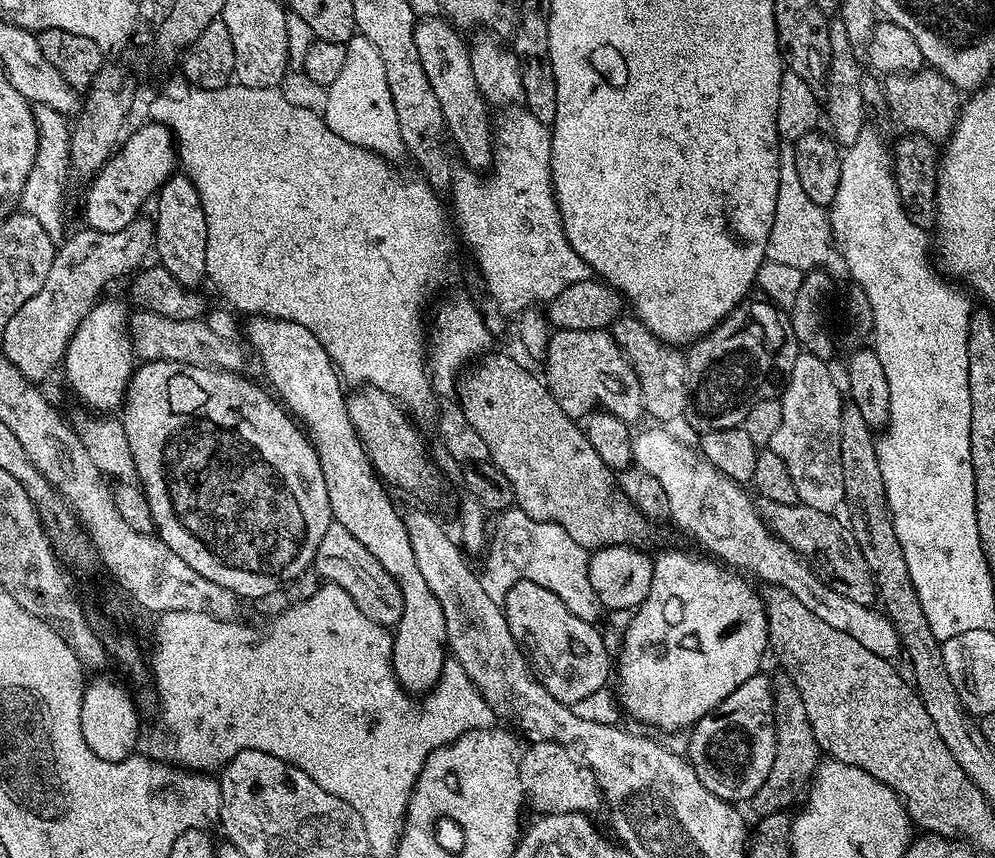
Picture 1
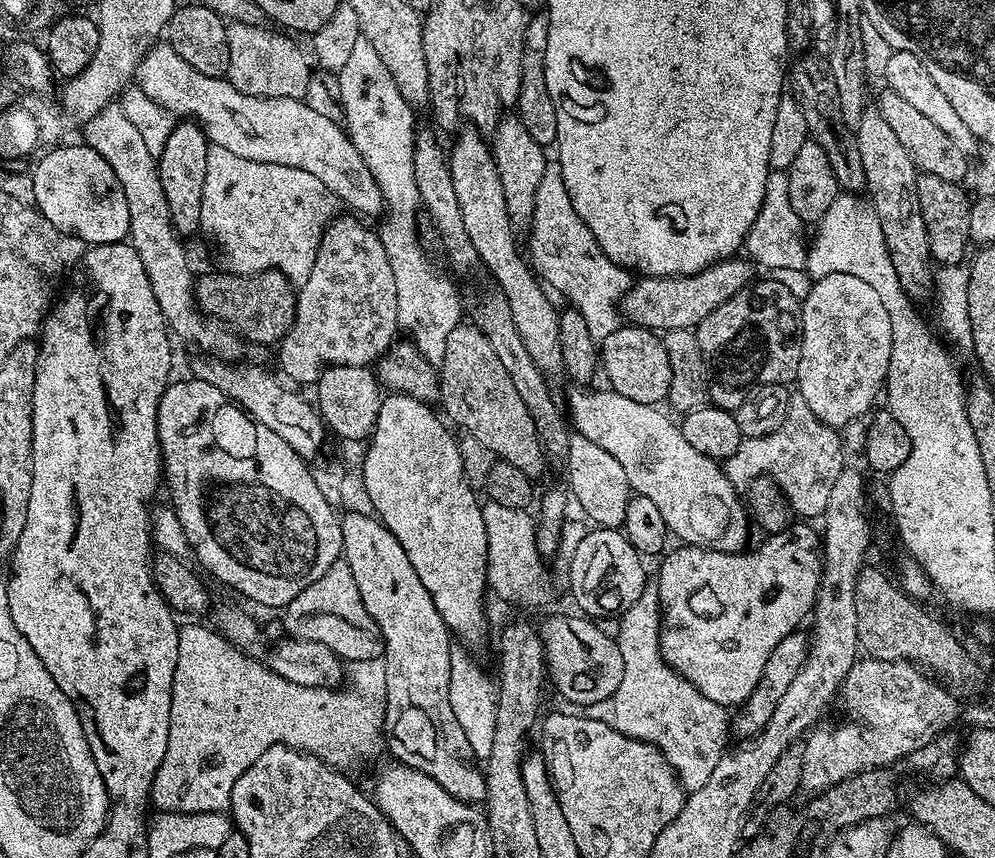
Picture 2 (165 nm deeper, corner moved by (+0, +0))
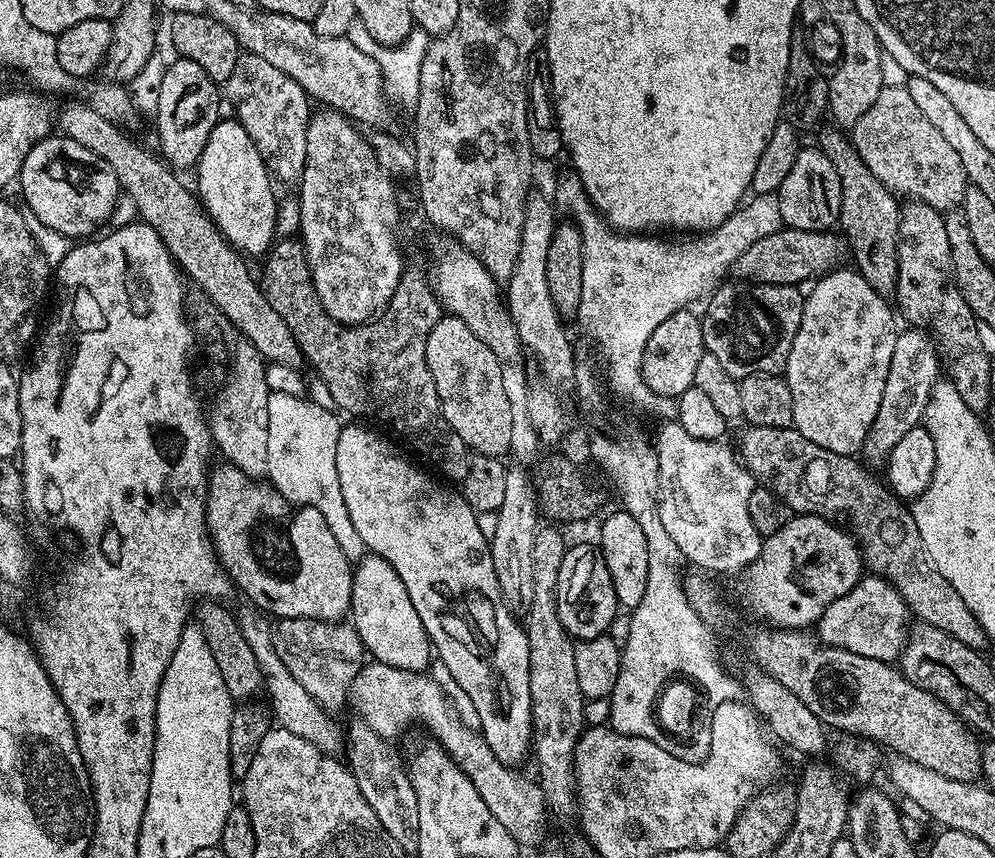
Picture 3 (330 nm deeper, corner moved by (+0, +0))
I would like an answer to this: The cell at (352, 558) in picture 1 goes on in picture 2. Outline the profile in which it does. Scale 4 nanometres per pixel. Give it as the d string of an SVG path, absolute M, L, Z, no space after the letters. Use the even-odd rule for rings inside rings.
M343 560L336 561L321 578L285 605L282 617L289 637L322 642L343 661L372 661L384 655L384 639L378 624L366 610L354 574Z

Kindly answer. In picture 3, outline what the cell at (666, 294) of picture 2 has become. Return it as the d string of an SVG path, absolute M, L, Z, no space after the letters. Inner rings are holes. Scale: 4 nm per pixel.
M782 226L774 234L766 234L766 238L758 238L754 246L749 246L736 259L734 272L739 279L754 284L798 286L803 280L815 281L833 271L841 263L839 260L843 252L845 255L845 241L835 231L811 232Z

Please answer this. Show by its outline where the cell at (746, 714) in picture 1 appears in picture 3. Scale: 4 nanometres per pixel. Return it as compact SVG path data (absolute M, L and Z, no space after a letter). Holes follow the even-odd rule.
M875 574L861 575L860 581L842 598L830 602L822 618L814 625L815 635L821 644L850 650L875 660L899 661L900 652L908 641L910 613L902 594L894 590L888 580Z

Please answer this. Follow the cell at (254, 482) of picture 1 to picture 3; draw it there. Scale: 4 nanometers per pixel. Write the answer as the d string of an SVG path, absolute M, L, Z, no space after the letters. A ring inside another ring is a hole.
M227 462L211 469L206 498L208 537L216 550L221 568L227 572L237 589L249 596L259 611L272 618L306 618L340 622L352 607L353 565L342 554L326 518L316 508L291 504L271 483L253 478L241 468Z

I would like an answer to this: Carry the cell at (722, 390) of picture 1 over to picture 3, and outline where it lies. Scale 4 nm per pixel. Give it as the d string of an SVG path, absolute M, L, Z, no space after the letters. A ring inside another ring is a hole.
M739 278L723 284L707 297L708 305L700 316L706 351L714 354L714 358L722 362L726 374L738 381L759 372L783 373L790 346L794 346L794 334L798 334L798 326L802 322L805 297L799 287L754 284Z

